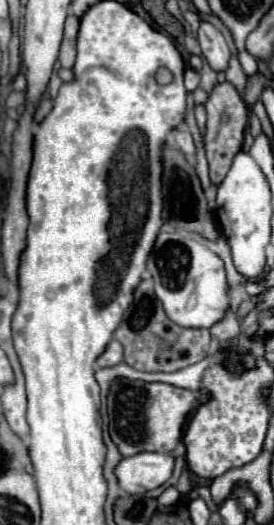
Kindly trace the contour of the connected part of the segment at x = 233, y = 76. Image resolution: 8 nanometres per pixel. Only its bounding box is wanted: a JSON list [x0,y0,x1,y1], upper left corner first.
[225,56,247,98]

